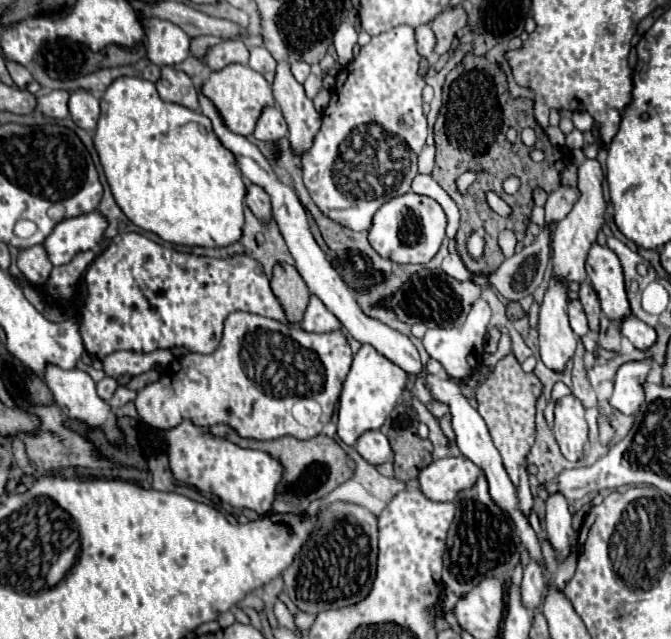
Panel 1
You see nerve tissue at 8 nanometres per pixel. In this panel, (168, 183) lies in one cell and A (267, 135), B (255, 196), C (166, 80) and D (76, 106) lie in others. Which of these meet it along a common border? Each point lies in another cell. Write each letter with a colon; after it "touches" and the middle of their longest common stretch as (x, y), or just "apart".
A: apart
B: touches (245, 193)
C: touches (170, 101)
D: touches (99, 113)

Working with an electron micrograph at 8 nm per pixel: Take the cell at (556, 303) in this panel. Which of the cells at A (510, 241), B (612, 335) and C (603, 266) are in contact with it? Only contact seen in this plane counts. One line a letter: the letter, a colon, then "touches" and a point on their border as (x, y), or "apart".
A: apart
B: apart
C: apart

